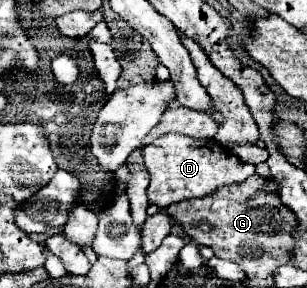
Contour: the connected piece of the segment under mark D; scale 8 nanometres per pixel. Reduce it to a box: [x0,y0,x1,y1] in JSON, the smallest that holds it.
[142,134,254,208]

